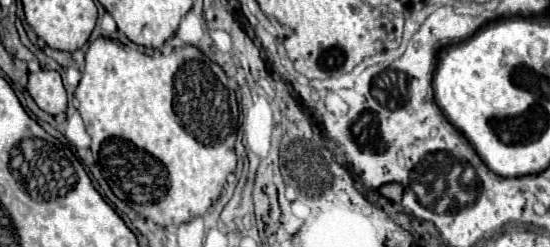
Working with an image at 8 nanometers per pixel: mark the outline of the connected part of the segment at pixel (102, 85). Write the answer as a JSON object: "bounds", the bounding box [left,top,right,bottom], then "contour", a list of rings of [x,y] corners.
{"bounds":[75,38,239,226],"contour":[[[97,38],[91,42],[87,54],[85,54],[85,68],[83,68],[83,76],[81,82],[75,90],[75,98],[79,100],[79,114],[85,120],[85,128],[91,136],[91,152],[101,168],[103,178],[107,180],[107,184],[111,186],[113,194],[117,198],[121,198],[127,206],[131,206],[135,212],[139,212],[141,216],[153,220],[159,226],[179,226],[183,222],[189,222],[195,216],[203,216],[209,206],[213,204],[215,198],[219,198],[227,176],[235,170],[237,158],[235,158],[235,138],[237,138],[237,118],[239,118],[239,110],[237,110],[237,100],[235,100],[235,90],[229,86],[229,78],[223,72],[223,68],[219,64],[215,64],[211,58],[207,58],[199,48],[195,46],[181,46],[179,52],[171,52],[171,54],[155,54],[153,56],[150,49],[144,52],[138,48],[129,48],[117,40],[109,40],[109,38]]]}

